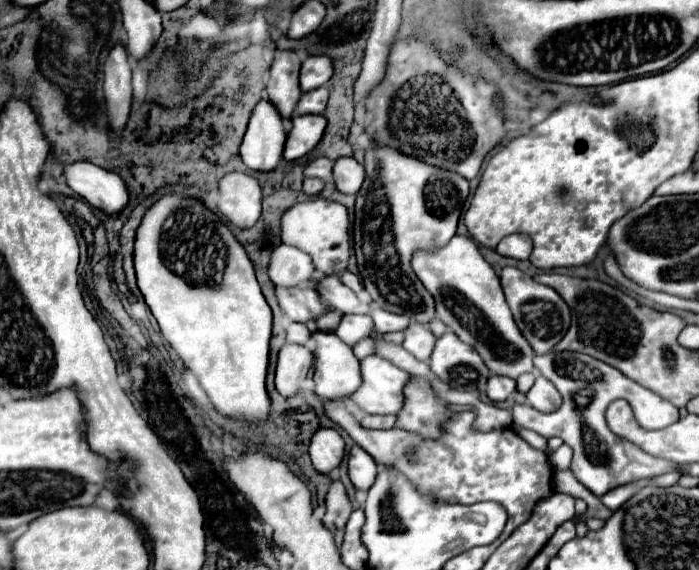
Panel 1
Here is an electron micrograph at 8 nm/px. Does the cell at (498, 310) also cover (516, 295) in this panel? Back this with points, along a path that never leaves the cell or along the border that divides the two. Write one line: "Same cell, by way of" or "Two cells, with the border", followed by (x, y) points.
Two cells, with the border (499, 275), (501, 287), (503, 288), (507, 305), (511, 309), (515, 323), (536, 355)

